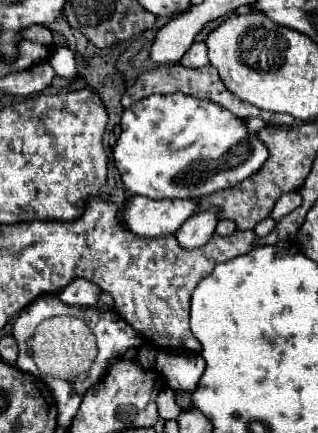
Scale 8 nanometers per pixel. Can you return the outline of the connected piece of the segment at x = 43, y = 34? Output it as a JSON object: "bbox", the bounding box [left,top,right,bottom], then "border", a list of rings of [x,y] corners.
{"bbox":[24,26,54,46],"border":[[[30,26],[30,28],[26,28],[24,30],[24,38],[40,42],[40,44],[46,44],[46,46],[54,44],[54,34],[46,26]]]}

